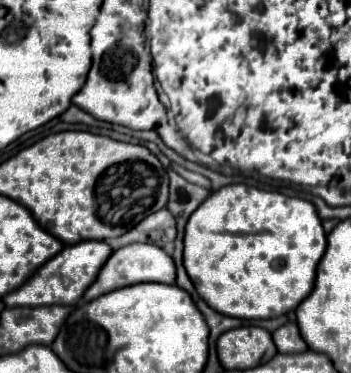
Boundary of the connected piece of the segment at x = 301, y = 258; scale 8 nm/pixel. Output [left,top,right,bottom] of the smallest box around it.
[184,185,326,319]

